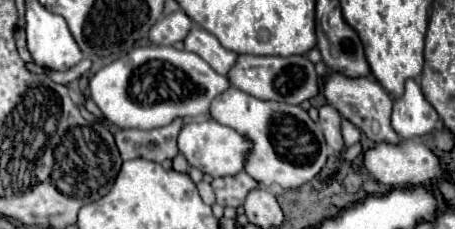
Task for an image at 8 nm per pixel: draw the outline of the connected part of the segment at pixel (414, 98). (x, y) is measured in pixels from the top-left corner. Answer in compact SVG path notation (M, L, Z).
M409 79L405 83L405 93L393 103L391 127L397 131L399 137L423 137L435 129L439 115L433 105L423 97L419 85Z

